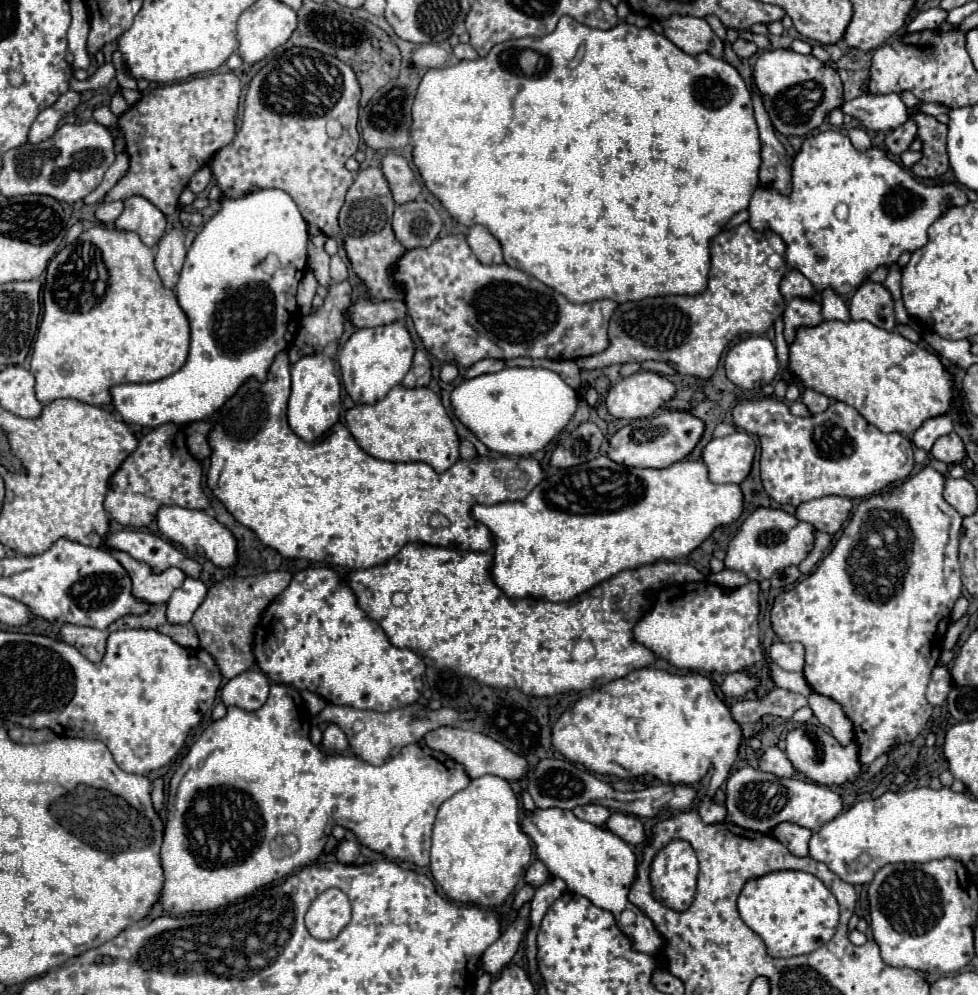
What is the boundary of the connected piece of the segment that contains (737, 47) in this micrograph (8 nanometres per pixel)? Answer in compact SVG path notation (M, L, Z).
M736 39L734 45L732 45L732 49L740 57L750 57L750 55L754 55L758 51L758 47L752 41L746 41L746 39Z

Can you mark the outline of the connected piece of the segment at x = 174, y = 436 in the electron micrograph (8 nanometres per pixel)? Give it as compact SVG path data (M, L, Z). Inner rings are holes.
M164 423L146 433L134 453L130 453L116 473L110 477L110 489L104 499L104 509L120 525L146 527L154 521L162 505L180 505L186 509L208 509L210 501L202 493L202 465L188 453L184 429Z

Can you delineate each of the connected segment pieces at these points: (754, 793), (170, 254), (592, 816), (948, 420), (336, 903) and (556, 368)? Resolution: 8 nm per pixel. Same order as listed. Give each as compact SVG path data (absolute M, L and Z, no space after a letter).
M742 767L730 779L726 787L726 819L744 829L768 833L772 827L784 821L792 821L806 829L820 829L842 811L842 797L830 787L818 783L804 783L800 779L782 779L760 769Z
M180 229L168 231L156 251L156 271L162 279L162 285L166 289L174 289L184 265L186 257L186 247L184 247L184 233Z
M582 805L582 807L576 807L572 809L572 813L582 819L582 821L588 821L588 823L594 823L598 827L602 827L606 823L606 819L610 817L610 811L602 805Z
M944 413L940 417L930 417L928 421L924 421L924 425L920 425L920 429L916 429L916 433L912 435L912 441L916 447L930 451L934 441L940 435L948 435L950 431L952 431L952 413Z
M326 889L306 913L306 927L316 939L334 939L348 921L350 901L340 889Z
M516 357L506 361L508 367L544 367L552 369L554 373L560 373L564 381L575 390L579 390L582 385L580 381L580 367L574 361L554 361L554 359L528 359L528 357Z

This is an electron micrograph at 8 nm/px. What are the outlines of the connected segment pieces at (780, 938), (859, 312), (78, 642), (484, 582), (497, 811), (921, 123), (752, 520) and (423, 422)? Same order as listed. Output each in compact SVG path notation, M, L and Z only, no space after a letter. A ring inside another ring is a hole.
M776 871L746 881L738 895L738 913L742 921L762 937L772 957L812 953L832 939L838 925L836 897L818 877L804 871Z
M864 279L856 289L850 301L850 315L856 321L864 319L886 331L896 329L892 295L888 293L888 289L884 289L882 283L874 283L870 279Z
M116 623L108 629L94 629L94 627L78 627L78 625L62 625L60 639L68 645L74 645L88 661L98 663L106 651L106 639L112 631L116 631Z
M406 543L398 555L394 555L392 559L388 559L386 563L382 565L376 565L376 567L370 567L370 569L358 569L358 571L350 571L342 577L342 581L352 589L352 593L356 595L356 601L360 605L360 609L372 619L376 621L384 633L388 635L390 643L394 647L400 647L400 649L412 649L414 653L418 653L422 659L428 659L436 669L450 669L454 673L460 673L460 675L466 675L470 679L476 679L478 683L484 683L488 687L512 687L512 689L520 689L522 693L526 695L532 695L532 697L550 697L550 695L556 695L556 693L564 693L564 691L584 691L584 689L598 689L600 685L608 683L608 681L614 681L614 679L620 679L624 675L628 675L630 671L634 669L642 669L642 667L648 667L656 661L656 655L638 645L634 639L632 639L632 627L640 621L640 617L650 609L650 597L652 597L652 591L658 591L658 587L662 587L664 583L668 581L704 581L704 575L692 567L692 565L680 565L680 563L674 563L674 561L658 561L658 563L652 563L652 565L642 565L642 567L636 567L636 569L626 569L626 571L620 571L616 573L614 577L598 583L596 587L588 589L586 593L574 597L572 601L564 601L564 603L550 603L546 599L534 599L534 597L528 597L528 599L510 599L506 597L492 581L492 575L490 575L490 565L492 565L492 555L488 553L474 553L474 551L460 551L460 549L448 549L448 547L434 547L434 545L422 545L422 543ZM396 591L404 591L408 601L404 607L394 607L392 605L392 595Z
M478 777L440 805L432 833L430 869L452 901L478 907L502 905L530 865L530 857L530 839L520 831L518 799L506 779Z
M916 109L914 117L918 125L916 137L922 141L922 159L910 167L914 177L920 179L938 179L948 171L946 155L946 131L948 127L936 121L930 115L924 115Z
M758 507L748 515L748 519L740 525L738 533L728 543L724 565L726 565L726 569L744 573L750 581L770 579L770 575L776 569L788 567L788 565L798 565L810 553L812 541L814 541L812 525L798 521L794 515L790 515L782 509Z
M396 385L374 405L356 405L346 411L346 423L356 443L382 461L422 461L438 473L450 469L458 457L458 435L440 397L428 387L404 389Z

